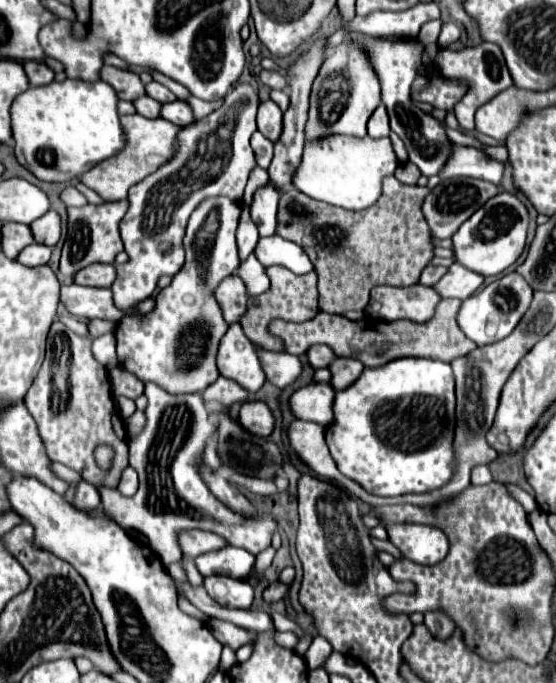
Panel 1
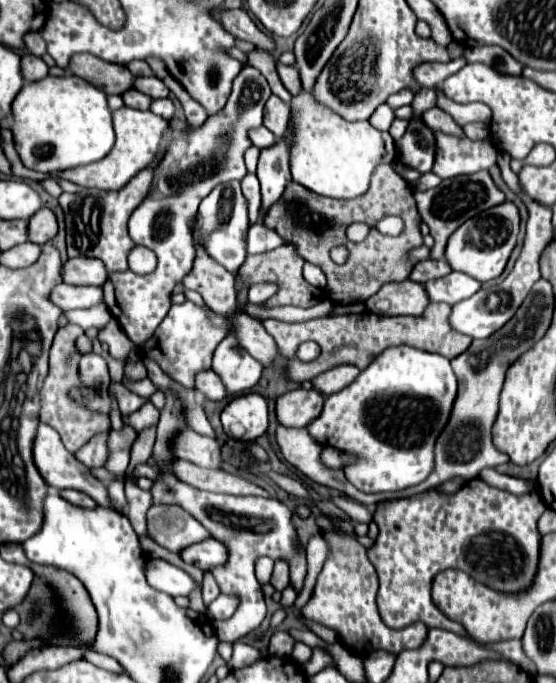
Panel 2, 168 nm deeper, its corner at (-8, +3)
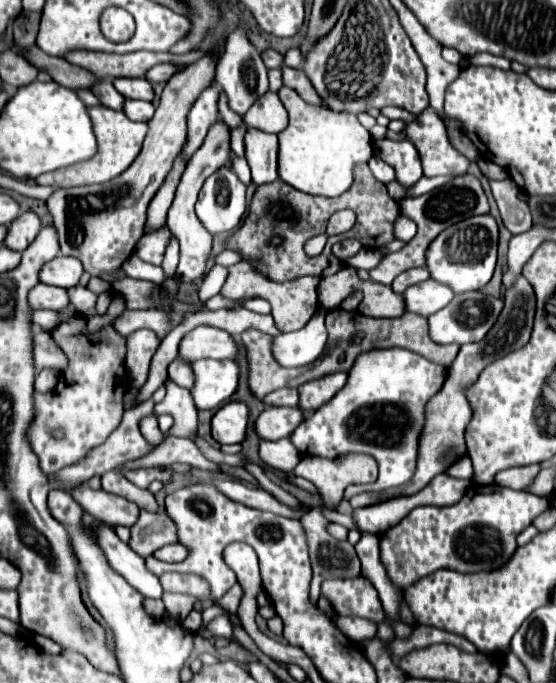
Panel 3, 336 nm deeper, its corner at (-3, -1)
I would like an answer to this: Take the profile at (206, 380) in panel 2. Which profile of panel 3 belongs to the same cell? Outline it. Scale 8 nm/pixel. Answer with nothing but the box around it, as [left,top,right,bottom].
[168,360,196,390]

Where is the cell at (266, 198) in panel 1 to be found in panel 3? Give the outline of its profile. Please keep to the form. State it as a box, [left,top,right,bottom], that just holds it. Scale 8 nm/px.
[246,128,278,186]

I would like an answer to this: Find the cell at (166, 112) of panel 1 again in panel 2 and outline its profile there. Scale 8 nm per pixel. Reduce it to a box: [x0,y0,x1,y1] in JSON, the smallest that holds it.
[149,98,173,120]

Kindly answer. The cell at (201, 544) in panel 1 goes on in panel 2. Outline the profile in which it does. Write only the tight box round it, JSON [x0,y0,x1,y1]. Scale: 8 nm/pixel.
[147,504,209,552]

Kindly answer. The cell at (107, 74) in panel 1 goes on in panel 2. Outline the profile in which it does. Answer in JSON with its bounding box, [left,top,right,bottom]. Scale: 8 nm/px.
[67,54,133,94]

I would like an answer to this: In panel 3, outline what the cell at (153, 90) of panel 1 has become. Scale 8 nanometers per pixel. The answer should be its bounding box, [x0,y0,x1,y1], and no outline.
[112,78,154,102]

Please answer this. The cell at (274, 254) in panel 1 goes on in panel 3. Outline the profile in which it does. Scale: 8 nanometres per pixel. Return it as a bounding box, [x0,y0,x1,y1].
[216,250,244,266]

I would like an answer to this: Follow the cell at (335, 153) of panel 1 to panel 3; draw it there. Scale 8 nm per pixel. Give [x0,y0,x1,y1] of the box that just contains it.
[278,86,374,196]

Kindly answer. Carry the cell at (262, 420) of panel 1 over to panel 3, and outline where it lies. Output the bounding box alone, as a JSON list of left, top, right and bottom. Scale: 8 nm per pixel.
[212,402,248,444]

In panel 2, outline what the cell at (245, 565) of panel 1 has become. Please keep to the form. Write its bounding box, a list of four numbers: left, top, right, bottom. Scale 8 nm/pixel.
[179,540,227,570]

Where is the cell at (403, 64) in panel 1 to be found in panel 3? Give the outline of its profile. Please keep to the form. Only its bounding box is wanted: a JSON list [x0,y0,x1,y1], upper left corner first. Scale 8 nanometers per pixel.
[376,140,422,186]

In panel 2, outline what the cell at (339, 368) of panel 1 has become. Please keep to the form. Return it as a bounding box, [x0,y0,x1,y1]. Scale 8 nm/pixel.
[311,366,359,396]

